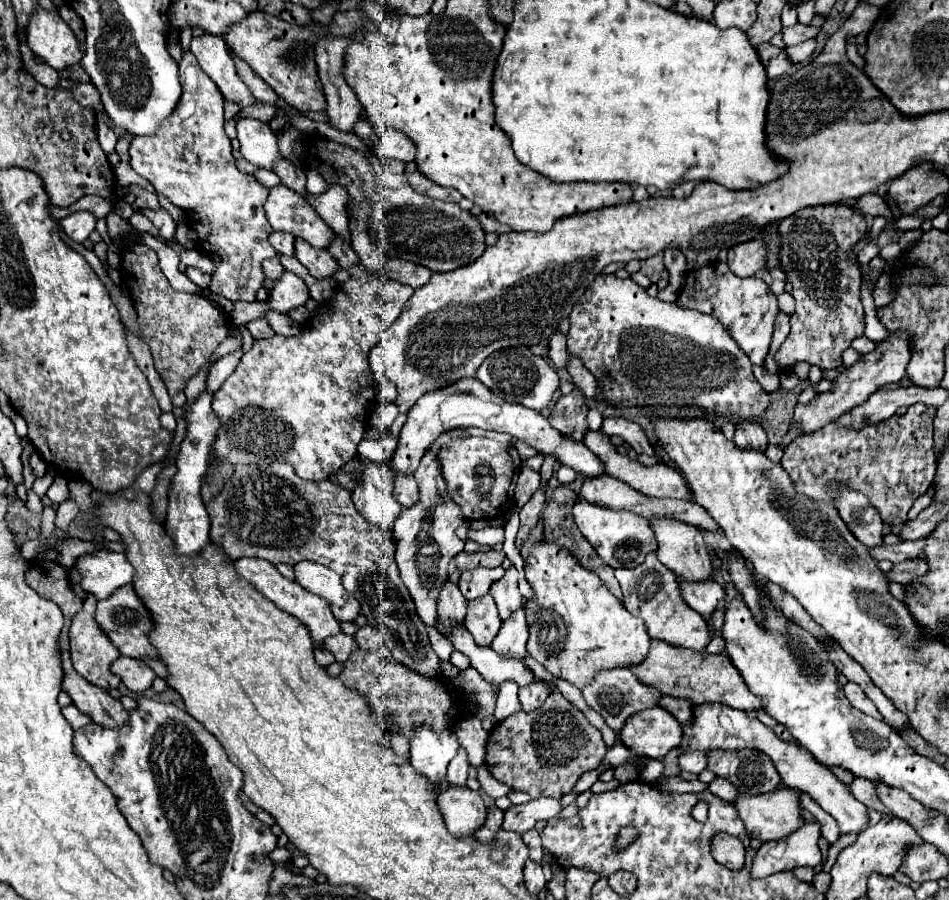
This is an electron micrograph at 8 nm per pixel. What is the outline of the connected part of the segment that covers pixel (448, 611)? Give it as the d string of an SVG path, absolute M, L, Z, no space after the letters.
M449 578L441 586L441 592L437 598L437 608L439 608L439 616L447 616L447 620L451 618L451 620L459 620L459 624L463 624L467 600L459 592L459 586L455 582L451 582Z

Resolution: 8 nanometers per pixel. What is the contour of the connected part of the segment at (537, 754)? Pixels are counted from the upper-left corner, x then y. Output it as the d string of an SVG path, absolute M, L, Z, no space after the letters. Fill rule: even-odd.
M553 692L545 704L535 712L517 712L505 718L489 736L487 744L487 768L491 774L513 790L527 792L531 798L541 796L565 796L575 786L577 778L599 766L605 756L605 742L601 732L589 724L589 720L579 712L563 694ZM535 722L545 728L545 732L535 730ZM555 742L557 748L543 748Z

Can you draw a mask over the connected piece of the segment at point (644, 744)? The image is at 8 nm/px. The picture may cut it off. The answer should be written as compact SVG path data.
M661 706L631 716L621 732L623 744L647 758L663 758L671 748L681 744L681 738L681 724Z

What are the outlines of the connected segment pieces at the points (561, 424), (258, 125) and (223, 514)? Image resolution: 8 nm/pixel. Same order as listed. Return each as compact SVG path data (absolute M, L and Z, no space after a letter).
M575 388L571 394L557 400L557 404L551 410L551 426L559 428L577 440L585 436L587 432L587 406L583 394Z
M241 118L237 122L237 140L241 142L241 156L257 168L273 170L273 166L281 160L277 136L271 132L267 122Z
M271 464L271 468L239 466L235 468L235 474L225 486L225 490L213 502L207 504L207 512L211 518L211 542L223 548L229 560L249 556L263 558L275 566L281 562L297 564L301 560L313 560L323 566L329 566L331 570L341 574L347 592L351 592L361 602L361 612L367 616L367 624L375 624L379 632L385 634L385 644L395 656L395 660L407 664L409 668L415 668L415 672L427 672L427 676L439 674L439 658L431 648L425 624L419 620L415 604L403 580L399 578L399 568L395 564L395 544L391 536L387 536L387 532L371 528L371 524L367 524L363 516L355 512L349 490L331 480L303 480L295 476L289 464Z

